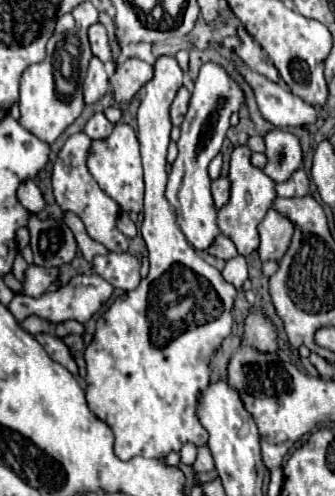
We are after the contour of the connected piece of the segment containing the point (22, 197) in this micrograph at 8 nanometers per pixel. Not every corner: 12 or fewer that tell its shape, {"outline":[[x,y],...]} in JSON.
{"outline":[[24,181],[18,201],[30,211],[44,209],[44,197],[34,181]]}

